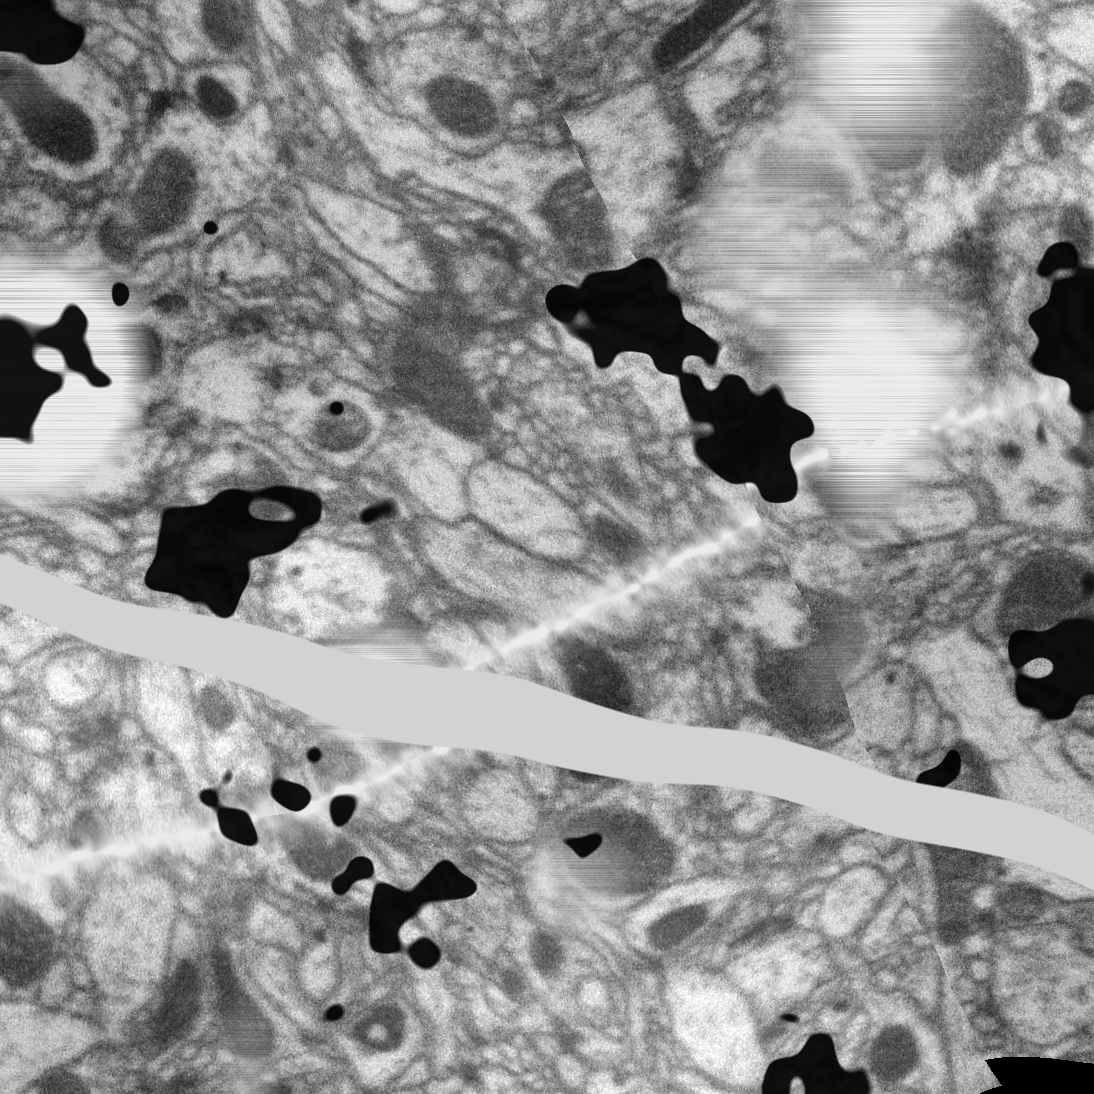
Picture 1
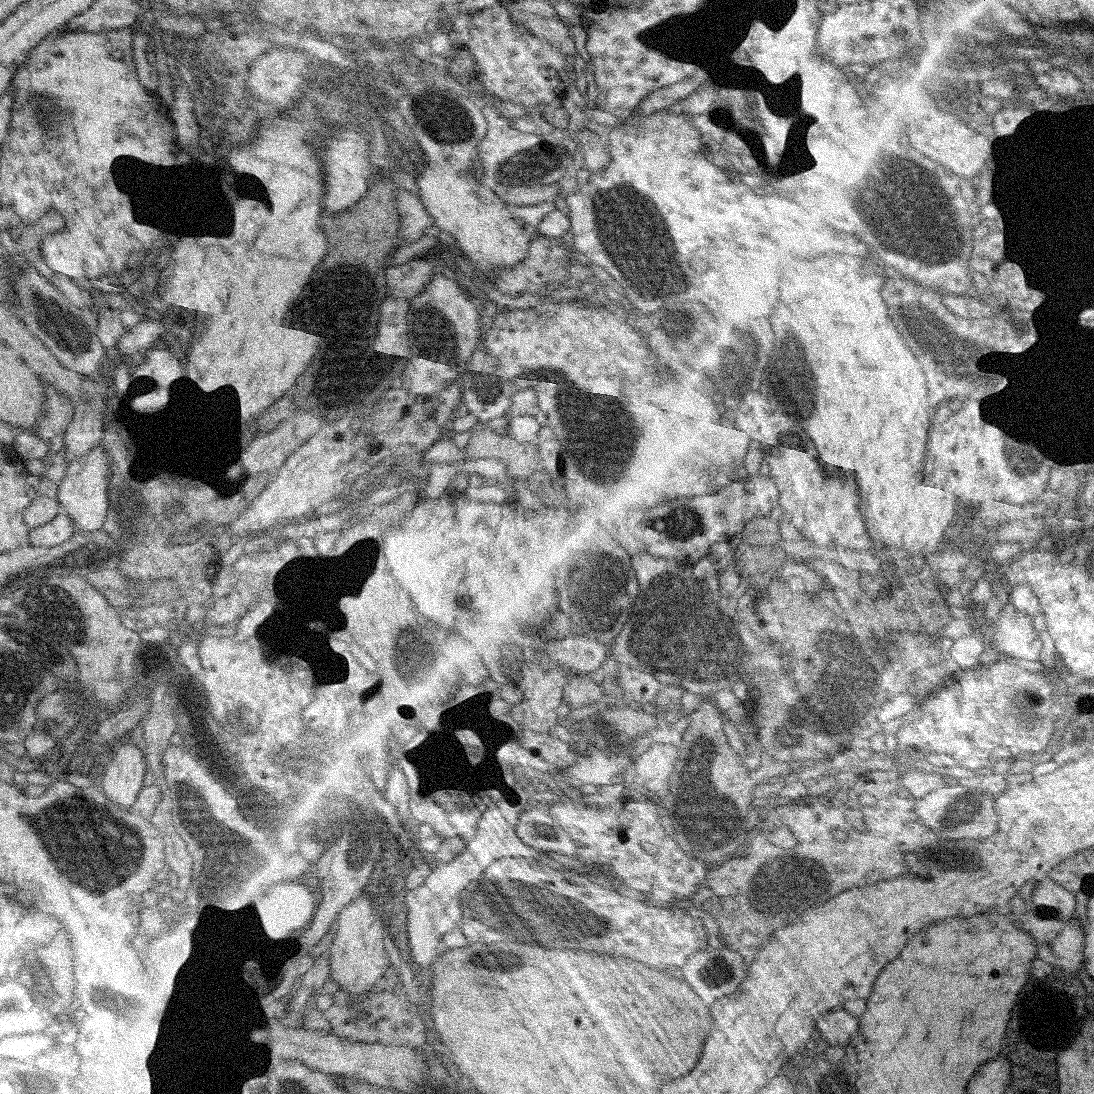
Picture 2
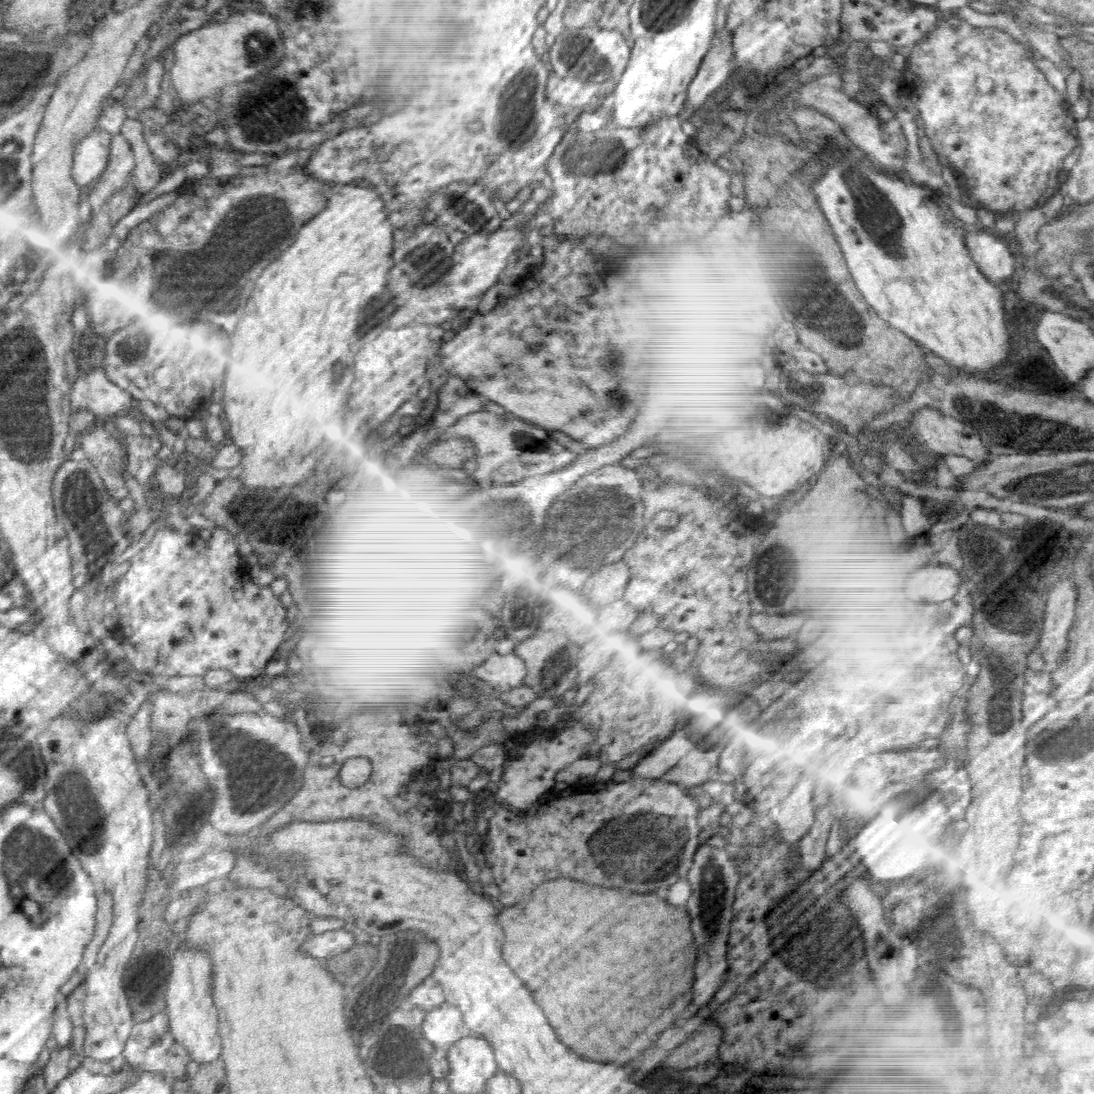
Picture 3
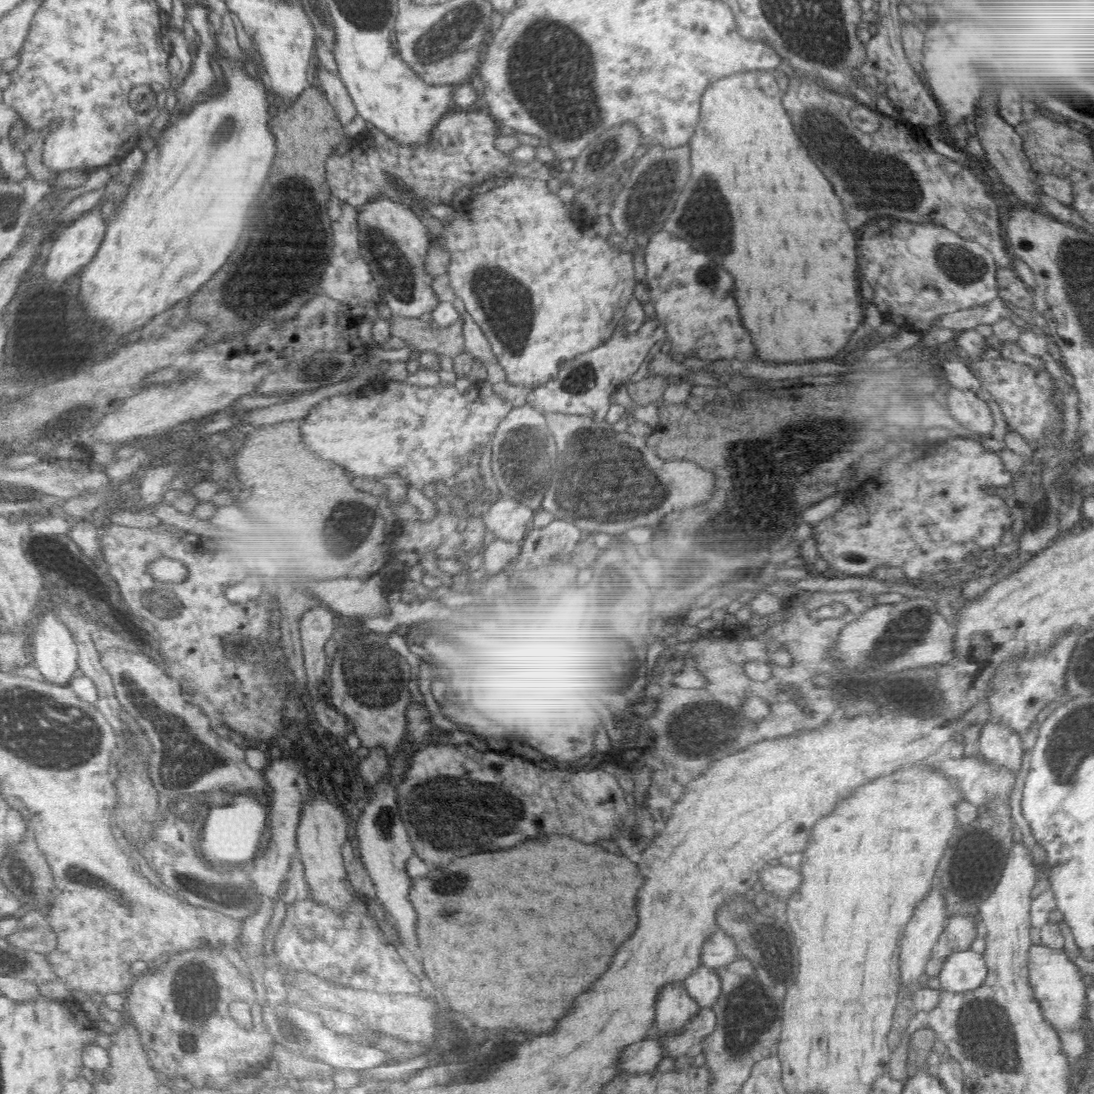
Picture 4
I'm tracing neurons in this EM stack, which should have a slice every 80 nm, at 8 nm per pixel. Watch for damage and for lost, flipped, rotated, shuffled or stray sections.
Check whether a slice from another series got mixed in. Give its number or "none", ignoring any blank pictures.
1

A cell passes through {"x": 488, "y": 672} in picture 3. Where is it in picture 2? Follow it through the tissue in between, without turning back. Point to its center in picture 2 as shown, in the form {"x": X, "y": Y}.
{"x": 652, "y": 771}

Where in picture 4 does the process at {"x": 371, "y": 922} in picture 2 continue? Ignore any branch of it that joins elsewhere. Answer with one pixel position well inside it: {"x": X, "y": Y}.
{"x": 319, "y": 845}

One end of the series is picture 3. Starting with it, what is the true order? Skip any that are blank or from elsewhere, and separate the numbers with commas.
3, 4, 2

